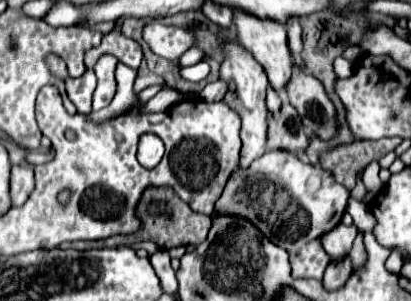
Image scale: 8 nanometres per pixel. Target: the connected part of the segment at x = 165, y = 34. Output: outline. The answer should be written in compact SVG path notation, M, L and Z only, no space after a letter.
M150 21L142 29L146 45L158 55L168 60L176 60L194 45L194 31L188 27L170 27L158 21Z

